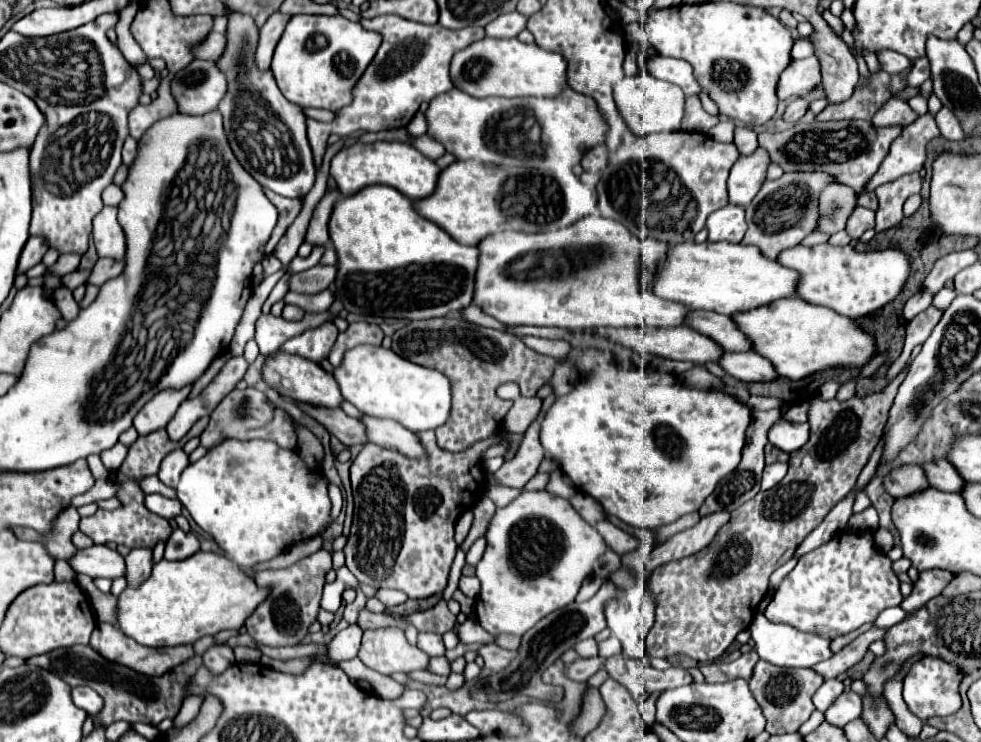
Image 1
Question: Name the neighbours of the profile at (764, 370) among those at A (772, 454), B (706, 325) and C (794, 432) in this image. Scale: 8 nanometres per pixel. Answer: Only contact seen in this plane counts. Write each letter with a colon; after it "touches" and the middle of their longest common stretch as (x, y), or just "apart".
A: apart
B: touches (739, 352)
C: apart

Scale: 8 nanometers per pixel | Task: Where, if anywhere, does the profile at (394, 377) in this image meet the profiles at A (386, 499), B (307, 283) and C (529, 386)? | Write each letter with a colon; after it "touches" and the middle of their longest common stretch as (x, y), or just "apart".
A: touches (426, 430)
B: apart
C: touches (435, 370)

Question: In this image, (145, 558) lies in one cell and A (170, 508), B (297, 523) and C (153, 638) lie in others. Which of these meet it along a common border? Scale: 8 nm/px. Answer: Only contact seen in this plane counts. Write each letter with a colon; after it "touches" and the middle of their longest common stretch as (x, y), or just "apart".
A: apart
B: apart
C: touches (143, 578)

